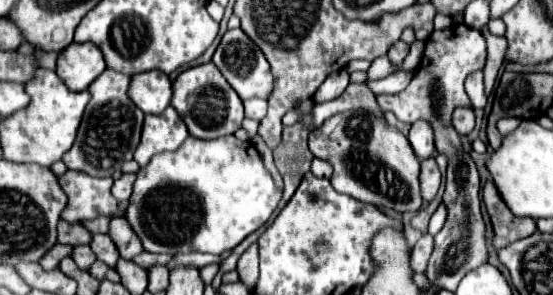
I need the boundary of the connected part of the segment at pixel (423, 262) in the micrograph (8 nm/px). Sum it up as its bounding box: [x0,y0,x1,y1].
[411,233,433,273]

